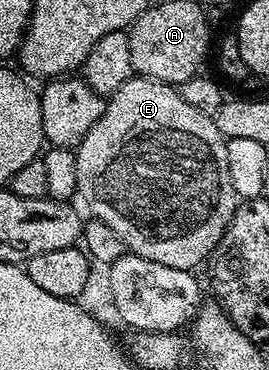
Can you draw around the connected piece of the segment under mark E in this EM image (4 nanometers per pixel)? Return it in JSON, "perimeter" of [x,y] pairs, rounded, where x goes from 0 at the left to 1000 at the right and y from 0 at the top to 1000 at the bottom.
{"perimeter":[[[491,203],[442,243],[428,243],[401,262],[383,308],[338,351],[301,376],[279,408],[286,416],[286,519],[316,538],[320,557],[338,568],[335,581],[398,603],[428,624],[468,673],[498,692],[546,697],[550,705],[602,711],[606,719],[639,719],[651,727],[721,732],[788,689],[799,665],[825,649],[836,616],[870,584],[870,570],[888,549],[874,524],[874,503],[859,503],[859,478],[844,473],[844,405],[836,403],[840,370],[807,349],[807,327],[788,314],[725,297],[673,262],[669,246],[647,230],[610,227],[587,216],[550,216],[539,205]]]}

